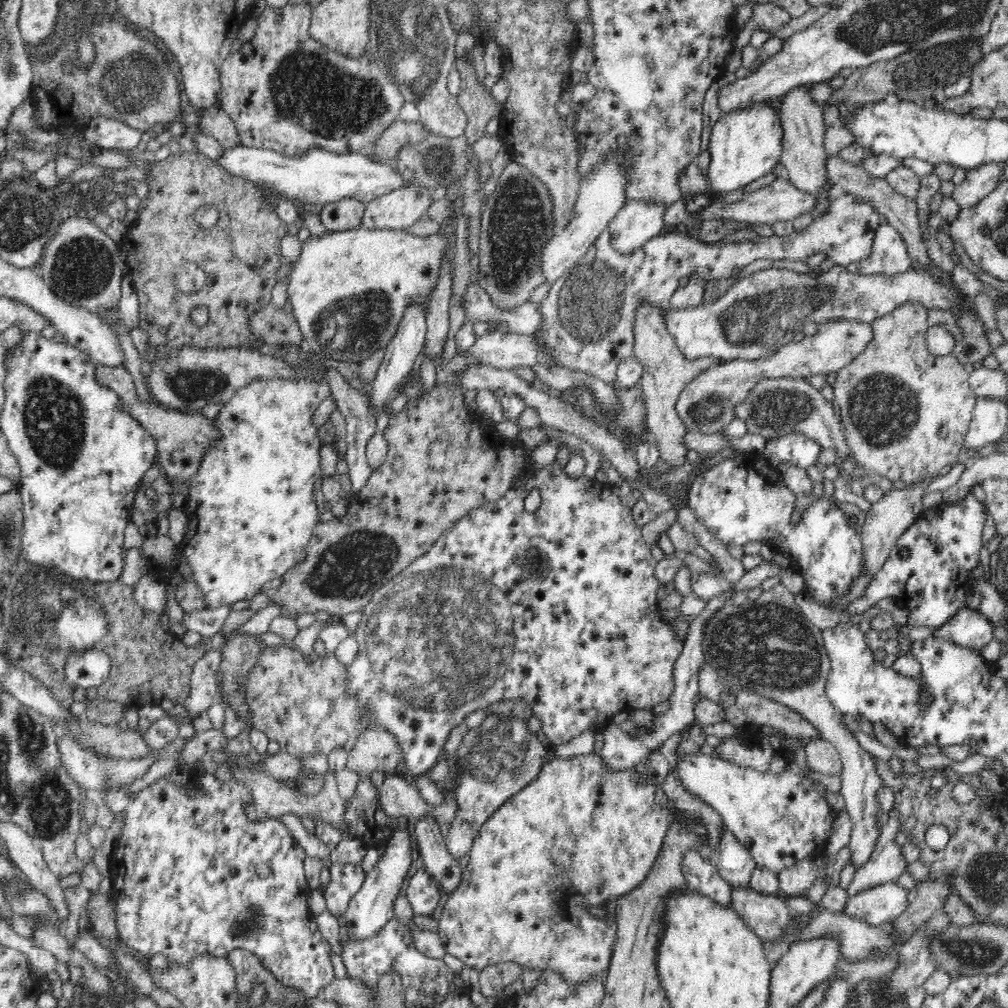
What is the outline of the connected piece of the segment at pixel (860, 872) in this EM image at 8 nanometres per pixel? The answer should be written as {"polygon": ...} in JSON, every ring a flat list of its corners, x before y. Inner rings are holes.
{"polygon":[[892,807,888,813,887,824,881,830,876,842,876,848,868,862,857,869,847,888,849,896,887,882,895,882,907,871,909,862,902,857,901,847,894,841,898,832,900,832,900,815]]}

